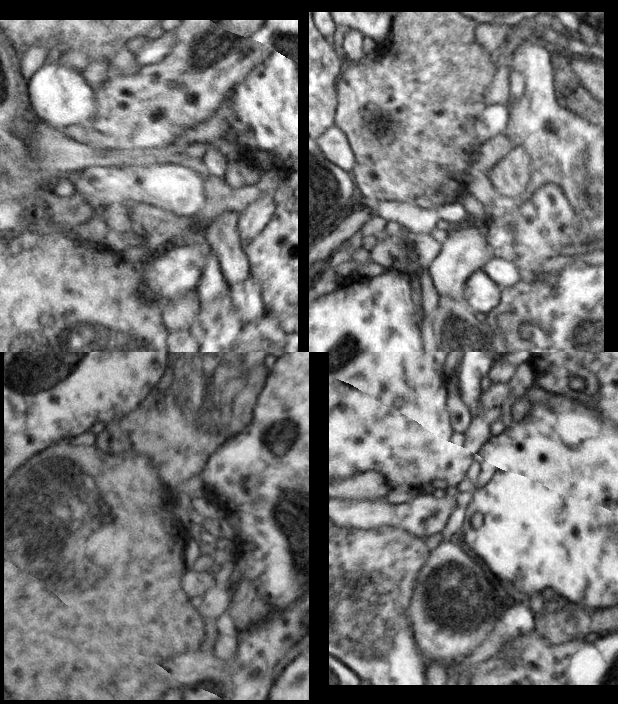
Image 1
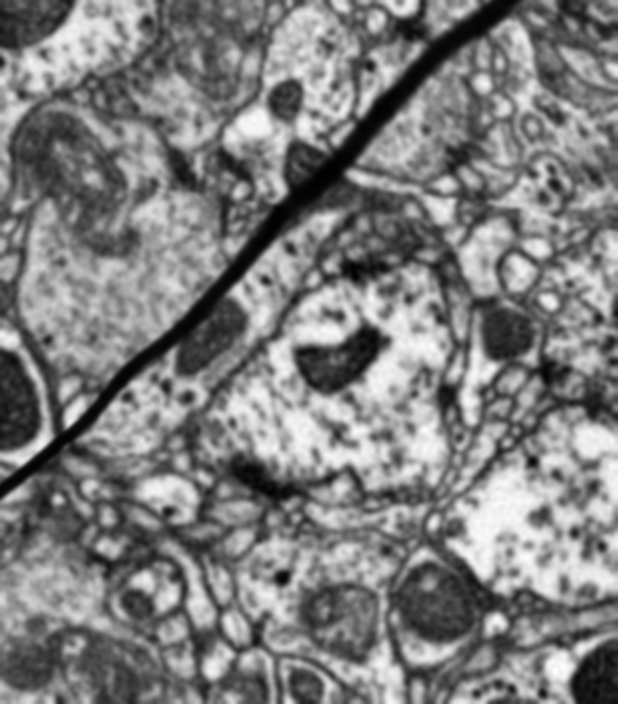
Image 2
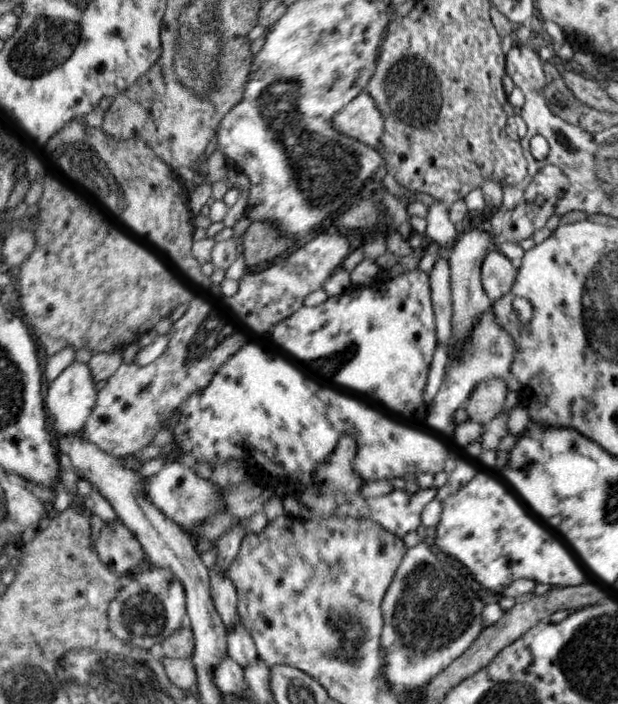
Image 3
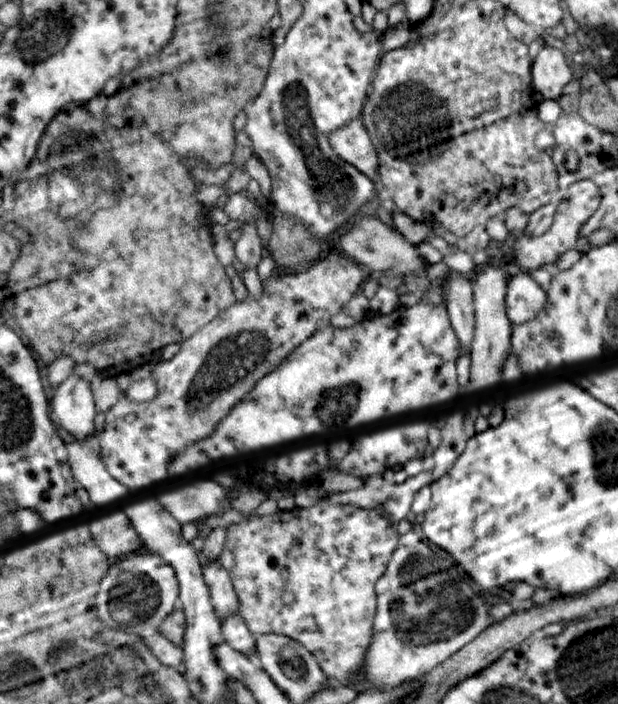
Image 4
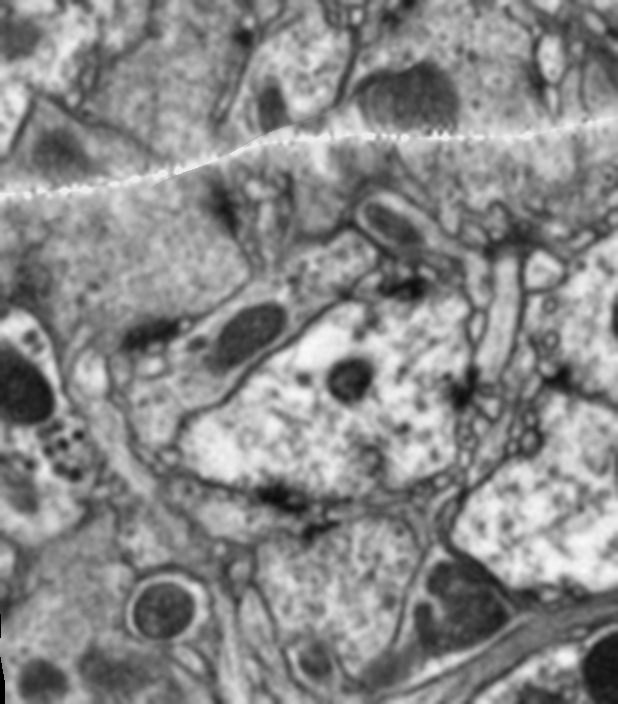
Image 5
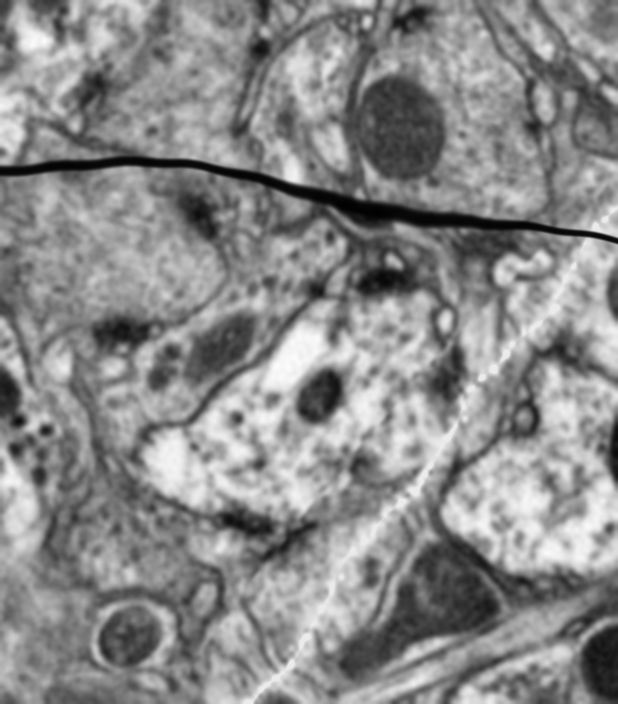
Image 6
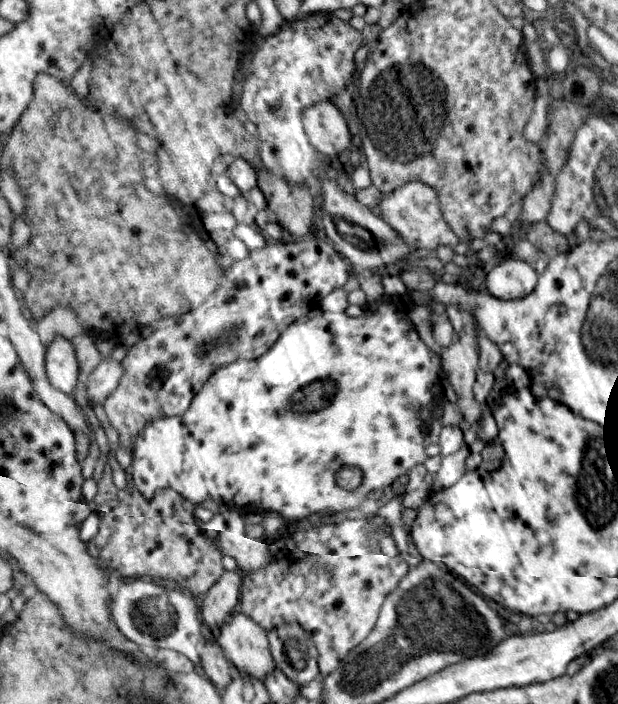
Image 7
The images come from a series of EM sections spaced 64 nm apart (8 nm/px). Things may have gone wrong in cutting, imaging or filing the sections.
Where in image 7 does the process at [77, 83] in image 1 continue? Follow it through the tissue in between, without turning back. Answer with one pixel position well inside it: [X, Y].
[63, 361]

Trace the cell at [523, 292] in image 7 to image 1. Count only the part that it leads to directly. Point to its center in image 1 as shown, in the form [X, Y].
[482, 293]

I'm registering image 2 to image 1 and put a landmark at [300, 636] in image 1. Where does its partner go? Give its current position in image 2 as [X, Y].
[307, 267]

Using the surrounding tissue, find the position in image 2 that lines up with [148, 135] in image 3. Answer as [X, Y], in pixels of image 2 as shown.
[146, 119]

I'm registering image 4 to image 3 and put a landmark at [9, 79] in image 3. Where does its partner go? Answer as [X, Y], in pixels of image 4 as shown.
[8, 65]

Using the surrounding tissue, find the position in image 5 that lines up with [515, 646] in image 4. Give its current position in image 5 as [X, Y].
[540, 648]

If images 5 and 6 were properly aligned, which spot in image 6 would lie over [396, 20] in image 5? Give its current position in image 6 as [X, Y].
[407, 30]

